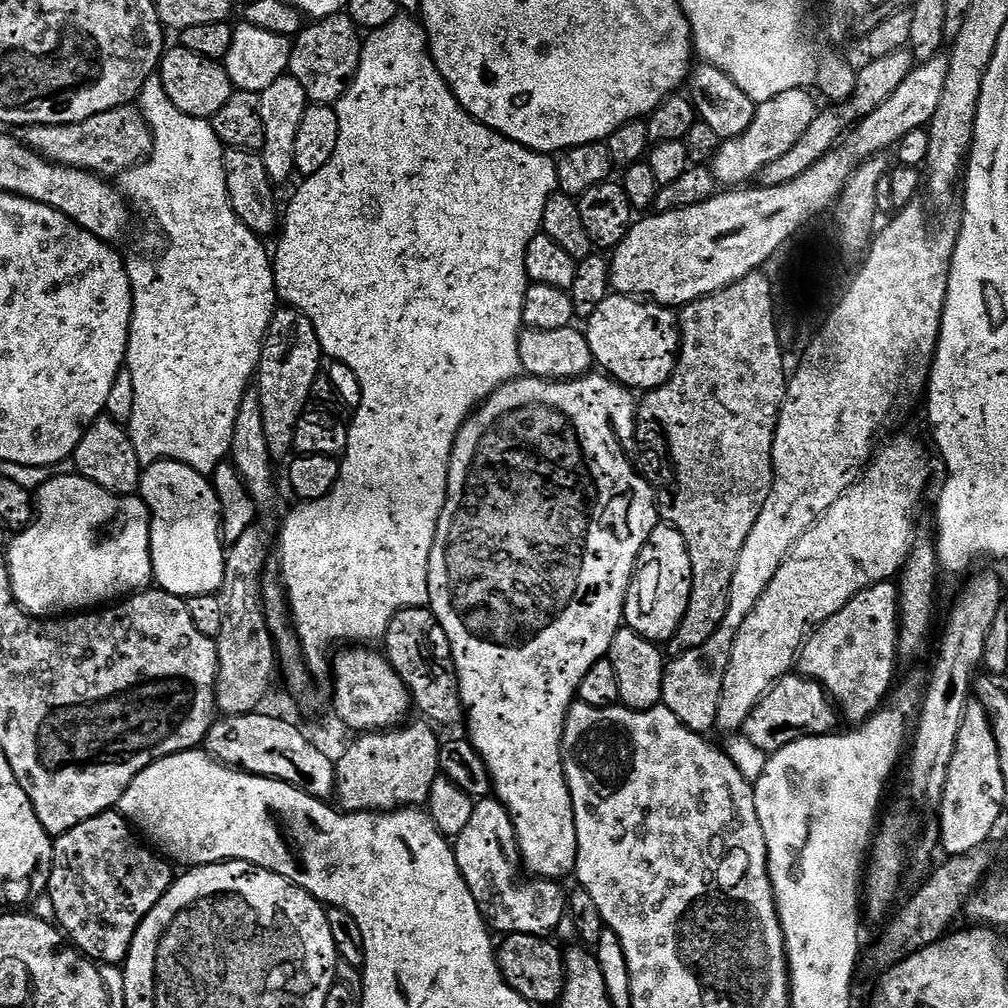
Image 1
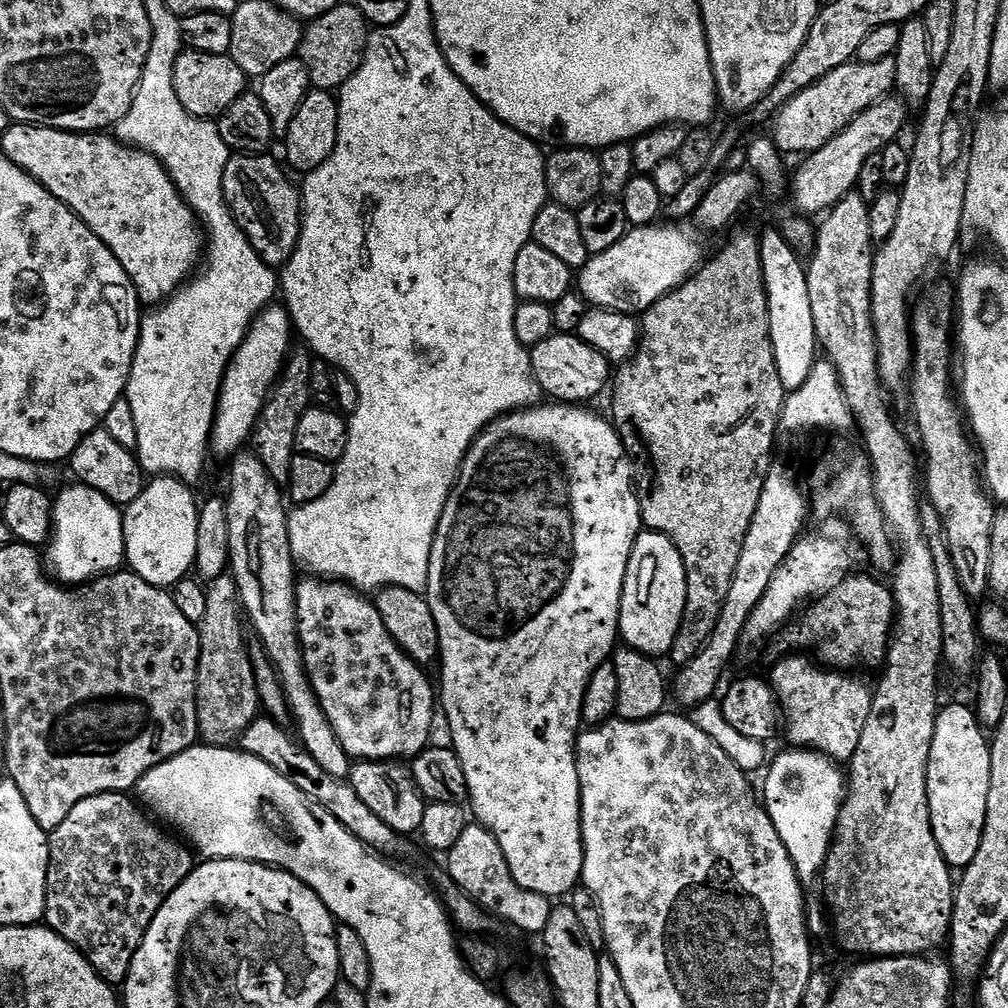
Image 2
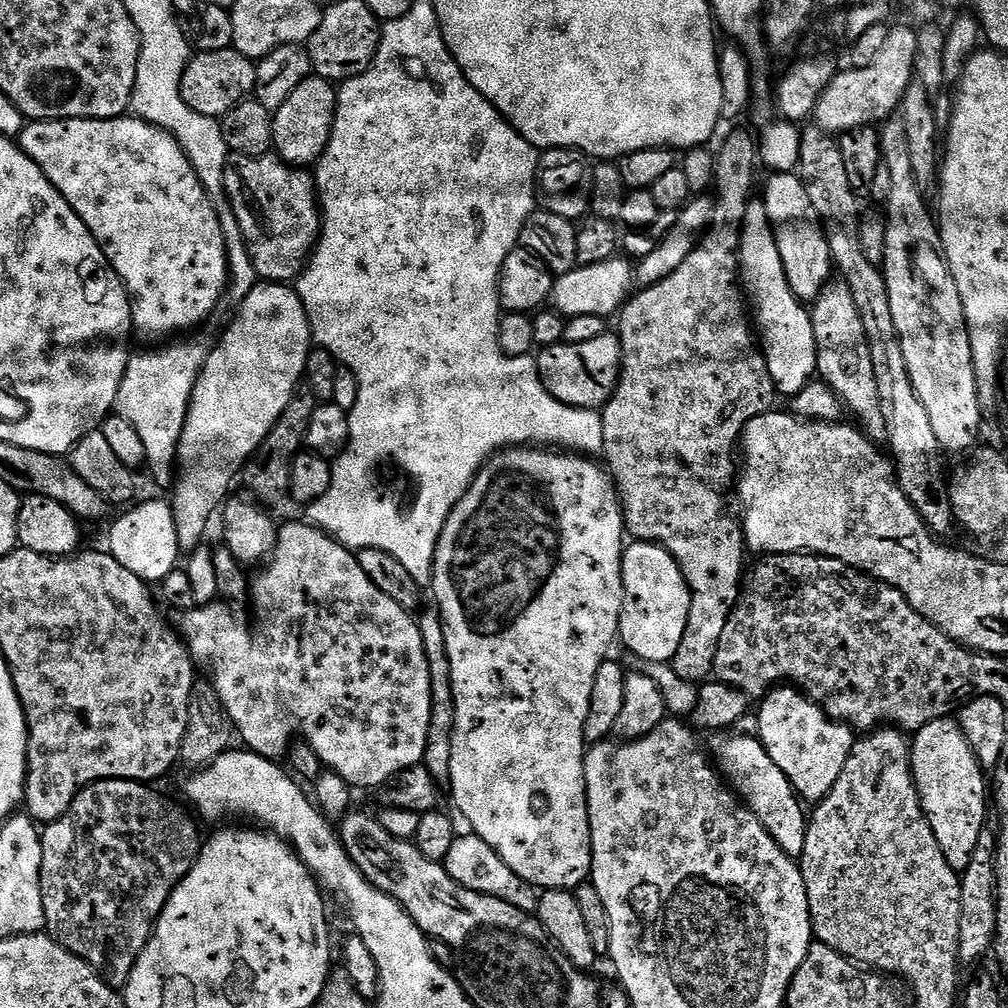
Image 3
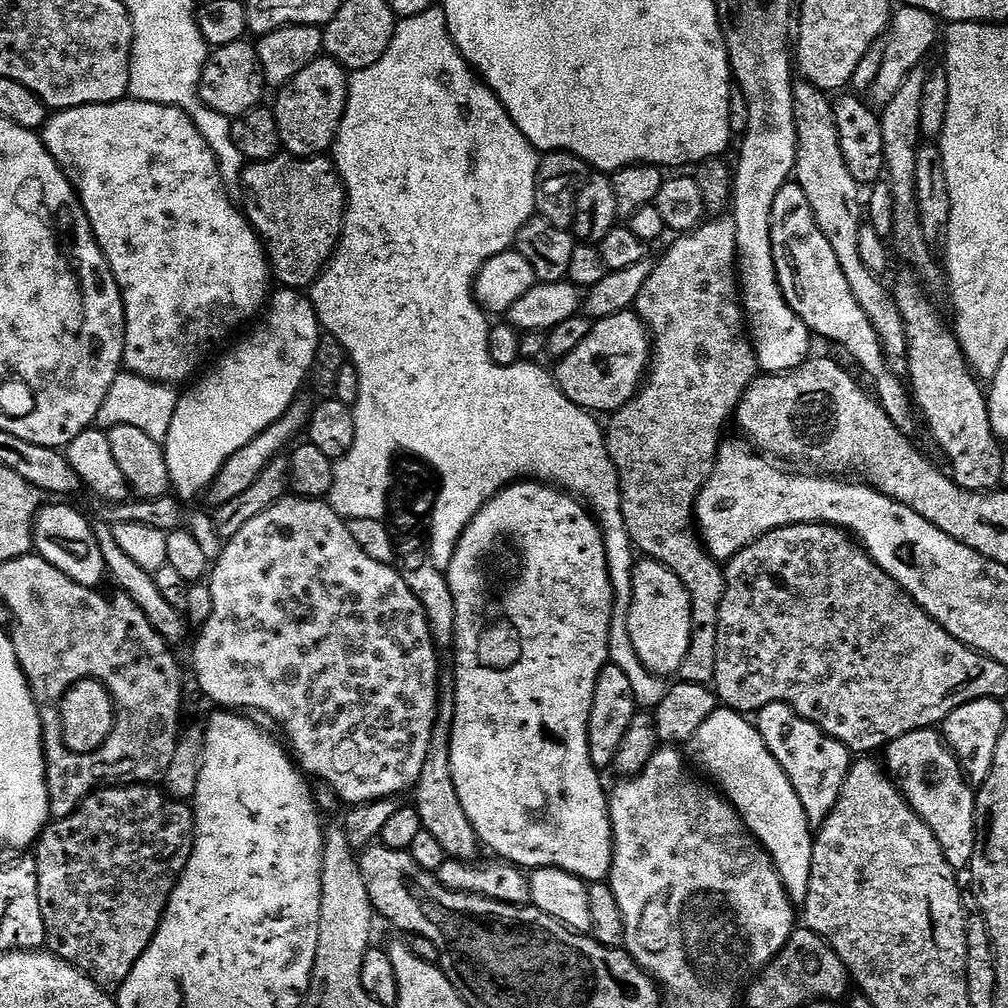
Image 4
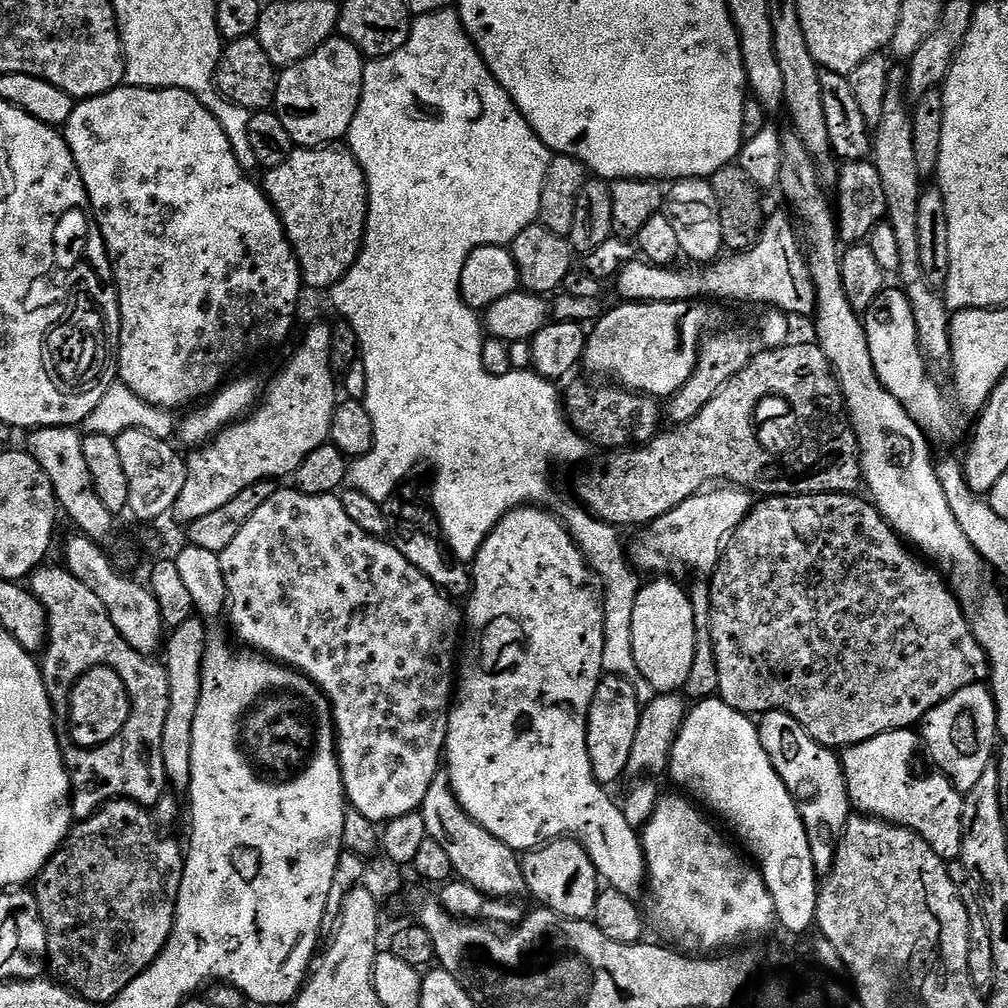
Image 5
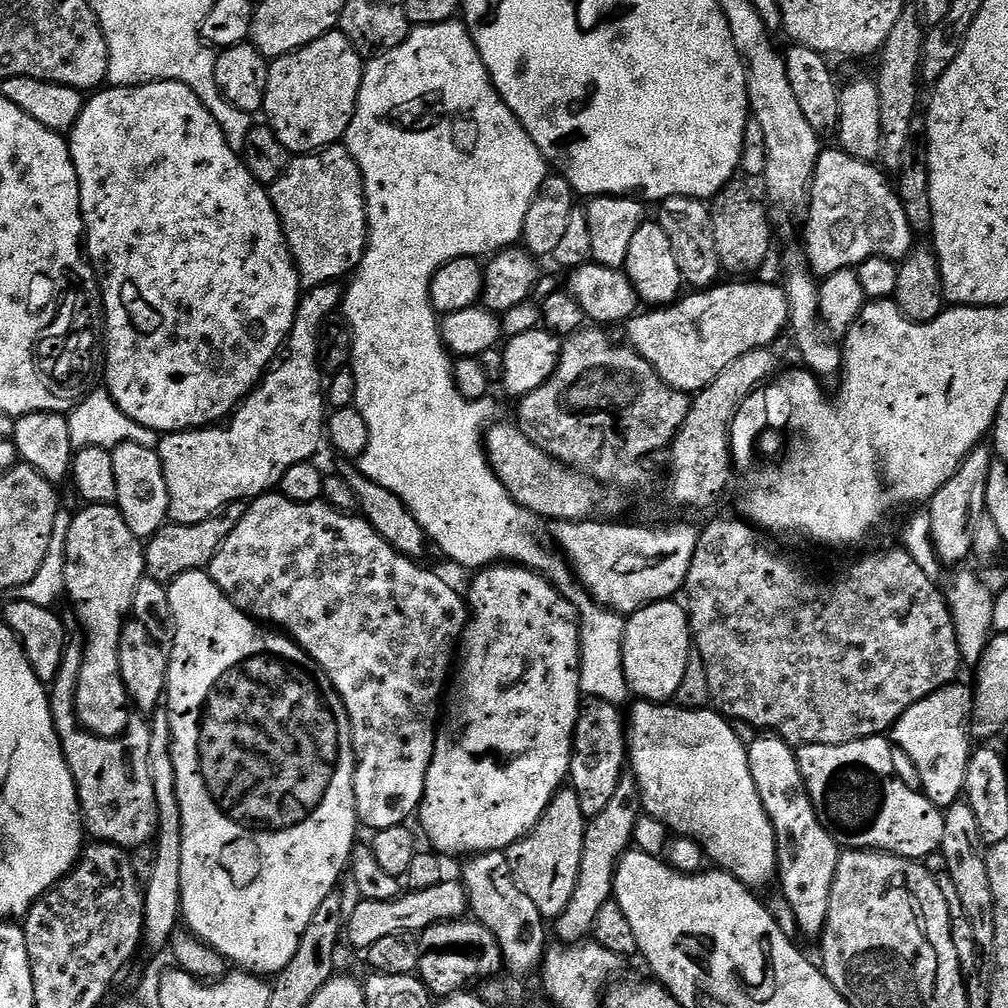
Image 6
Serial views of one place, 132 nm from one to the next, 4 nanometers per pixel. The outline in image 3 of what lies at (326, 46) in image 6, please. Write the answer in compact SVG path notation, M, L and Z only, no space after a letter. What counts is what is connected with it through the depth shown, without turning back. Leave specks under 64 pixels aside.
M315 74L308 77L282 102L282 106L273 115L275 155L287 164L293 166L312 166L319 160L321 154L332 137L332 127L336 121L337 89L329 81Z

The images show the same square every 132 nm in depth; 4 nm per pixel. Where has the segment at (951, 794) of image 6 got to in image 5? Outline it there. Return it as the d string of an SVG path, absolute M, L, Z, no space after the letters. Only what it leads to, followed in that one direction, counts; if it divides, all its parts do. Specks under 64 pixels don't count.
M984 684L966 686L950 698L946 698L934 710L924 715L918 728L922 744L928 747L928 756L935 767L966 794L982 779L982 774L993 763L998 748L996 731L996 707L991 691Z

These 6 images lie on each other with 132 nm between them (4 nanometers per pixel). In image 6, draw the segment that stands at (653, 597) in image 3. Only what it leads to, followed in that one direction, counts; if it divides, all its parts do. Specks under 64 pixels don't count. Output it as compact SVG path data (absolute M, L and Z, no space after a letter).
M675 599L657 600L631 613L624 626L624 669L629 689L639 699L668 702L686 678L688 659L694 654L692 629L683 603Z

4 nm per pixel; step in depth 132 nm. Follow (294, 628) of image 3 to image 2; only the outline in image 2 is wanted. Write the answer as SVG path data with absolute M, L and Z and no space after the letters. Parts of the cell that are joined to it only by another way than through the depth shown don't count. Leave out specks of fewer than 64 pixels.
M304 578L296 586L297 630L300 644L304 651L304 666L312 684L312 690L341 743L342 750L356 762L404 762L404 759L415 758L429 747L428 739L432 736L432 711L437 711L438 700L434 695L434 684L428 681L428 676L421 665L416 664L401 650L398 642L386 630L386 622L382 622L382 614L378 614L375 603L367 595L361 594L350 584L333 582L328 578Z

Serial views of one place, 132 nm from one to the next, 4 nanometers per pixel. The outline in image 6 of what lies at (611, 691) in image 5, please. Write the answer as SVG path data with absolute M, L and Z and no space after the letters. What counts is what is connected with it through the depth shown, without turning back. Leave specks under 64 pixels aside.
M587 697L581 703L576 737L572 740L570 773L571 785L579 794L585 816L591 818L606 810L610 798L614 798L614 792L618 790L620 779L626 774L629 760L626 716L621 705L608 702L606 698Z

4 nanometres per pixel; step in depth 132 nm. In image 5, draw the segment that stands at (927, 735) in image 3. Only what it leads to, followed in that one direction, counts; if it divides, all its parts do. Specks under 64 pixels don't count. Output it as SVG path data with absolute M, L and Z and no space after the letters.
M903 728L843 749L840 765L844 767L844 780L848 783L848 801L865 817L916 832L945 862L959 861L964 837L964 796L939 770L932 770L921 780L912 773L916 744L918 748L917 733Z

